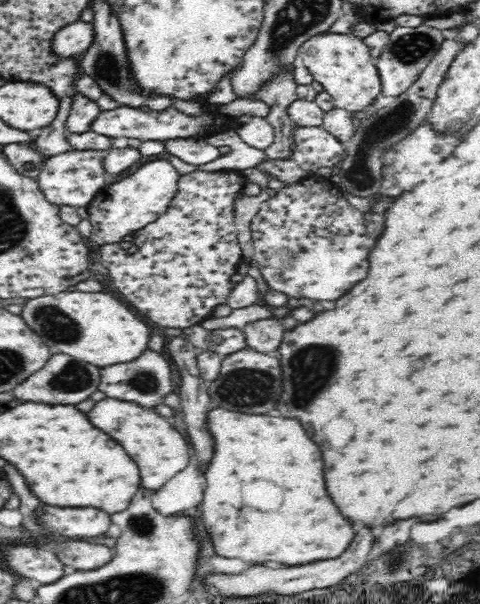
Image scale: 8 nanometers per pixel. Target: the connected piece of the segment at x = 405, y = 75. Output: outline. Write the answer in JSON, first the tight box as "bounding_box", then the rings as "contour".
{"bounding_box":[375,23,444,96],"contour":[[[423,23],[415,28],[395,26],[395,29],[388,34],[388,43],[384,46],[383,52],[375,59],[381,79],[381,94],[384,96],[400,96],[412,87],[423,69],[435,56],[443,41],[444,35],[441,30]]]}

